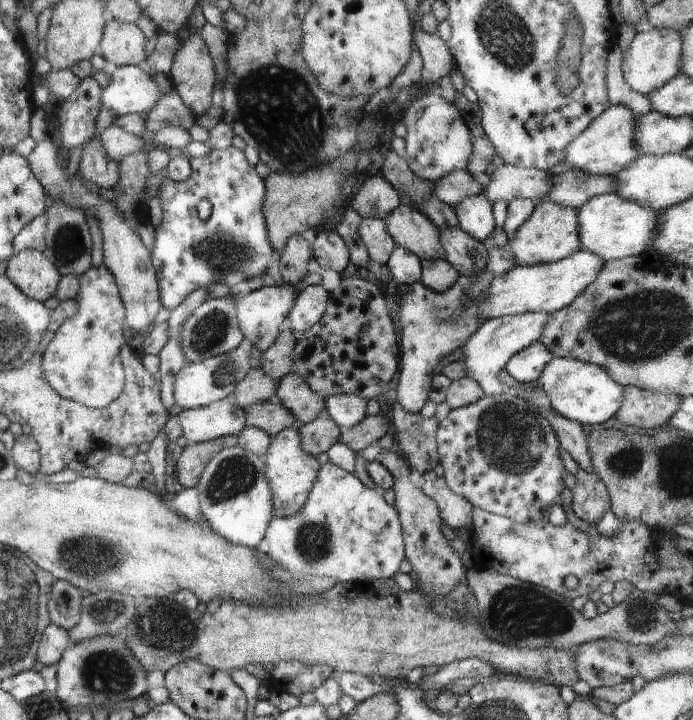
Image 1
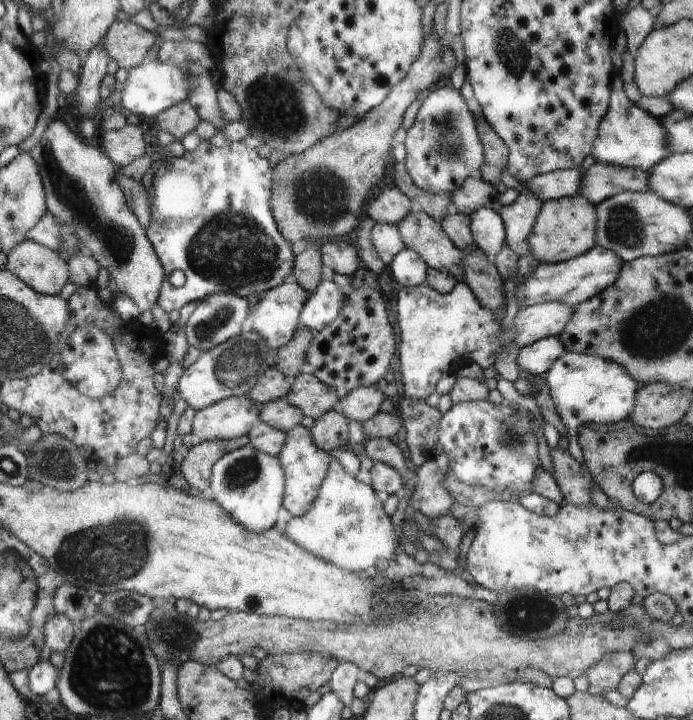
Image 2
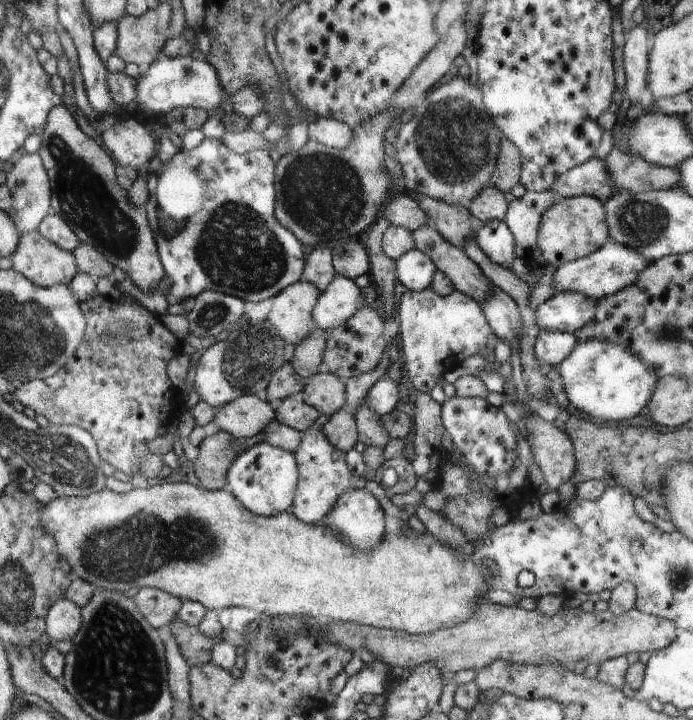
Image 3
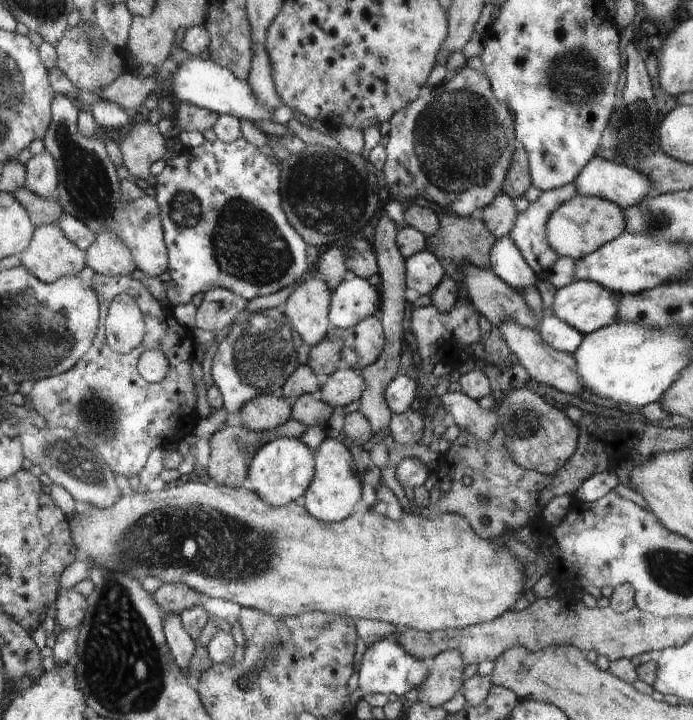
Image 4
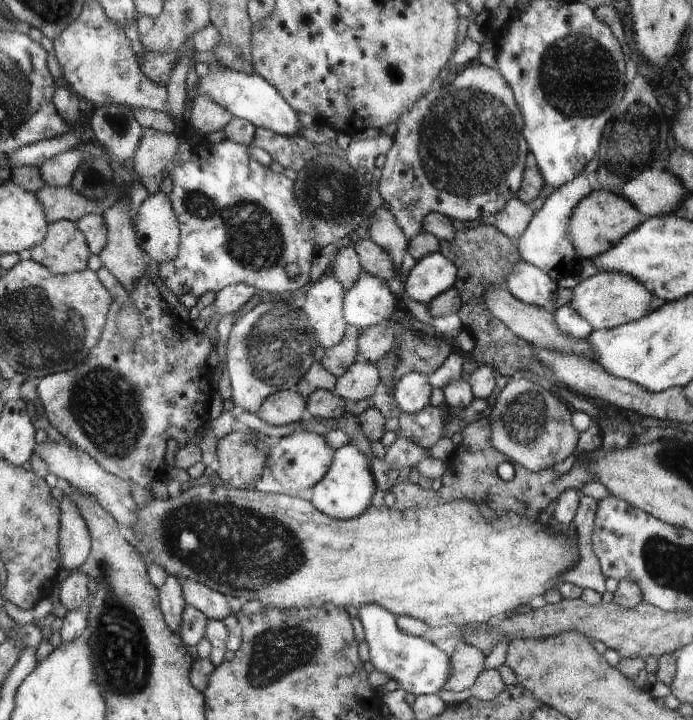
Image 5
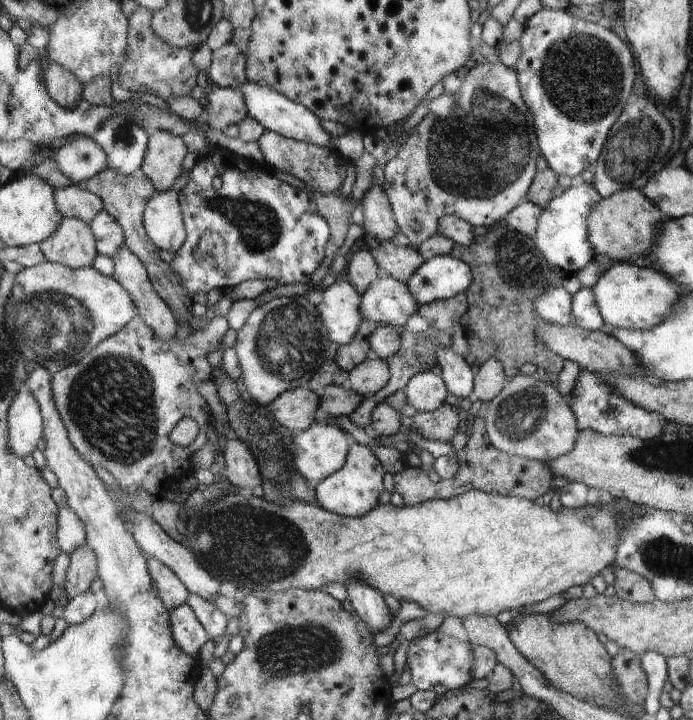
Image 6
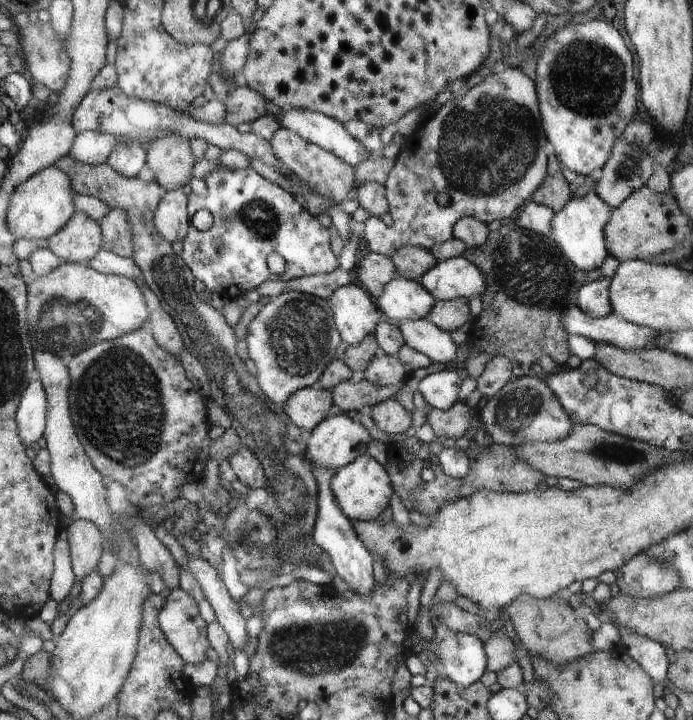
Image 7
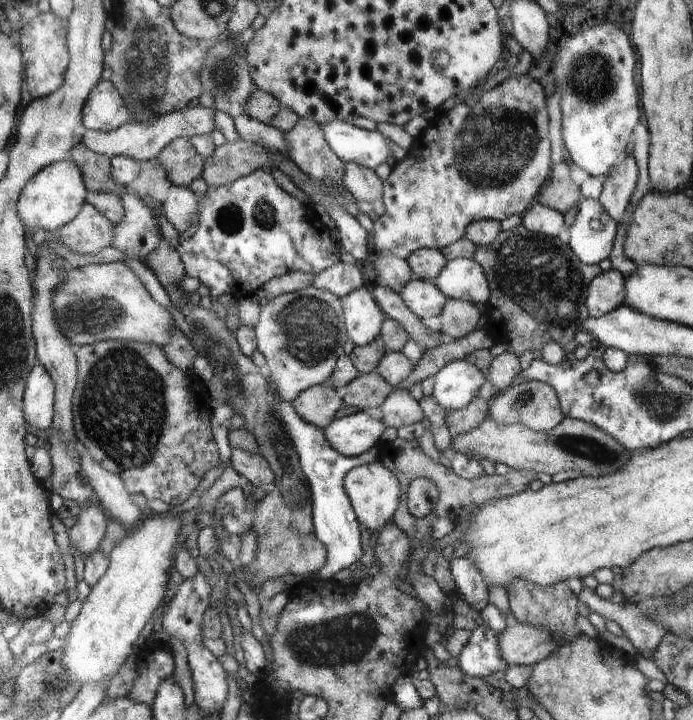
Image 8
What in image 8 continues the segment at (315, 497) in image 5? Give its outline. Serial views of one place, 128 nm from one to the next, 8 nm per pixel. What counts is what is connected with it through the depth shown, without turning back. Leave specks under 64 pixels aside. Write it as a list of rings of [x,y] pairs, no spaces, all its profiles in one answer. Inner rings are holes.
[[[382,460],[351,468],[344,476],[344,492],[352,504],[360,528],[367,536],[384,528],[386,520],[398,510],[402,498],[401,482],[397,474],[386,470]]]

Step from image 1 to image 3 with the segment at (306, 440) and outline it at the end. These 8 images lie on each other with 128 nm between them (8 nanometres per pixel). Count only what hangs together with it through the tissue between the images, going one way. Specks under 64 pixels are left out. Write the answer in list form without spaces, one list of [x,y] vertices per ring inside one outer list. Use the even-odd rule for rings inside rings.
[[[344,408],[331,415],[328,422],[323,425],[323,435],[342,452],[352,450],[358,442],[355,416],[345,411]]]

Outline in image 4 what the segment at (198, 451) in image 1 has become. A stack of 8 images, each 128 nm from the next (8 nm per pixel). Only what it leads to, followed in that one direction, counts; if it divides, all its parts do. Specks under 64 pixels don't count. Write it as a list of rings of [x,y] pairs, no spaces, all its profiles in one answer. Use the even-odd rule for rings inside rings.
[[[289,418],[284,424],[280,424],[274,430],[268,430],[268,432],[254,432],[254,430],[246,427],[227,425],[209,438],[210,464],[205,468],[208,476],[210,476],[211,480],[218,482],[218,484],[243,488],[251,470],[252,459],[255,458],[260,449],[266,446],[267,443],[280,437],[300,438],[306,428],[308,426],[304,426],[302,422],[298,422],[294,418]]]

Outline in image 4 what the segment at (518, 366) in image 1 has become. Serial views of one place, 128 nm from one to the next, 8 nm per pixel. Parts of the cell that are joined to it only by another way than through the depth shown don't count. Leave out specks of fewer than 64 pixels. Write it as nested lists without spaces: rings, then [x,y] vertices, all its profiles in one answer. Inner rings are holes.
[[[551,313],[541,319],[539,335],[554,350],[568,352],[568,354],[576,352],[585,339],[585,335],[578,328],[566,324],[564,320]]]

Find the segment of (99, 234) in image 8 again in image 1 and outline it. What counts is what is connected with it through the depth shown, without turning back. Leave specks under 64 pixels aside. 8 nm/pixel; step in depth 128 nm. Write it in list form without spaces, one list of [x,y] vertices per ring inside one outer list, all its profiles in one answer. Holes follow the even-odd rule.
[[[24,250],[9,260],[6,272],[28,296],[48,302],[57,296],[63,274],[42,250]]]

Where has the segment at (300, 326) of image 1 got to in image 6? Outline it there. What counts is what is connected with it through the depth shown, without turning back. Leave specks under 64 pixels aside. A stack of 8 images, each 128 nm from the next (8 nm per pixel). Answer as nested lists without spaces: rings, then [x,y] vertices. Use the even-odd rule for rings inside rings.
[[[385,275],[374,280],[362,296],[361,311],[366,321],[381,322],[403,329],[404,322],[419,310],[418,302],[409,291],[408,285]]]

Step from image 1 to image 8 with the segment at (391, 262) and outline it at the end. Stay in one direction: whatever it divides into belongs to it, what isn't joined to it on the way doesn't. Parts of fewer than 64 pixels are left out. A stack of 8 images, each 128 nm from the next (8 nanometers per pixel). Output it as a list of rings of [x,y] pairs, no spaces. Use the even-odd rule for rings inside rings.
[[[473,258],[448,259],[442,274],[430,282],[437,285],[448,299],[487,305],[491,297],[484,269]]]

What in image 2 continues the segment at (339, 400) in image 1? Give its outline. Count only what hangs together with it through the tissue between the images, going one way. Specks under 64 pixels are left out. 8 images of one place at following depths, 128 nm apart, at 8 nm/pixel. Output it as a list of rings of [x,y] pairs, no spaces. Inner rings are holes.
[[[377,385],[356,388],[354,391],[348,391],[348,394],[340,399],[340,404],[344,406],[341,413],[348,421],[356,420],[363,423],[380,412],[384,400],[386,396]]]

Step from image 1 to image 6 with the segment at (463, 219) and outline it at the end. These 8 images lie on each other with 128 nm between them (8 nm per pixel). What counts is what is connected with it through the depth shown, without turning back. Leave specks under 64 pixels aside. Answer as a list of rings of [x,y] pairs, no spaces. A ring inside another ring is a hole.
[[[560,284],[554,288],[544,290],[540,296],[536,296],[536,312],[542,320],[548,321],[556,326],[575,326],[572,318],[572,296]]]

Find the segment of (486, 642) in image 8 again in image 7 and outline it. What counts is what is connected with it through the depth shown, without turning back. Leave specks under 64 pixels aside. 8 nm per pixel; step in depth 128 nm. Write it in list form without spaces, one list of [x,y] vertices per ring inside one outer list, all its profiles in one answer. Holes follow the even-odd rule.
[[[458,633],[446,636],[433,649],[432,661],[439,673],[458,686],[468,686],[480,681],[487,670],[486,642],[482,637]]]

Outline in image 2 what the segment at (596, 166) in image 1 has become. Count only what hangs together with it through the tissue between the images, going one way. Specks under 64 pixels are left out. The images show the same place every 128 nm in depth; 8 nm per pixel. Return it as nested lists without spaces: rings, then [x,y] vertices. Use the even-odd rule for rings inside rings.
[[[620,74],[614,77],[611,90],[611,111],[599,126],[599,138],[592,148],[592,157],[596,163],[622,166],[622,168],[638,168],[651,171],[672,154],[671,134],[664,128],[660,118],[644,112],[626,97]]]

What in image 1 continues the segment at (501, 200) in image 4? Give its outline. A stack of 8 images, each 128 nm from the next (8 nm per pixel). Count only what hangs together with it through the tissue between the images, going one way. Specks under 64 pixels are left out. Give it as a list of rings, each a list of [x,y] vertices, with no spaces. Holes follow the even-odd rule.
[[[456,168],[452,174],[444,176],[434,184],[436,192],[432,195],[438,197],[442,202],[450,206],[456,206],[464,202],[468,196],[484,196],[486,188],[478,183],[466,168]]]

